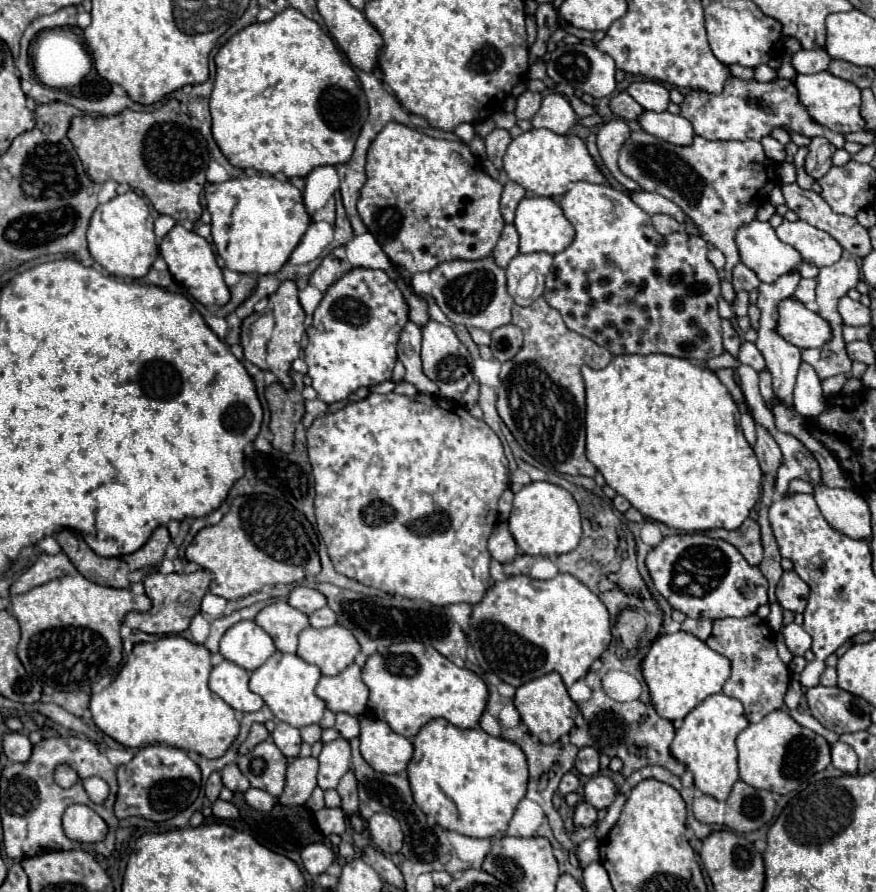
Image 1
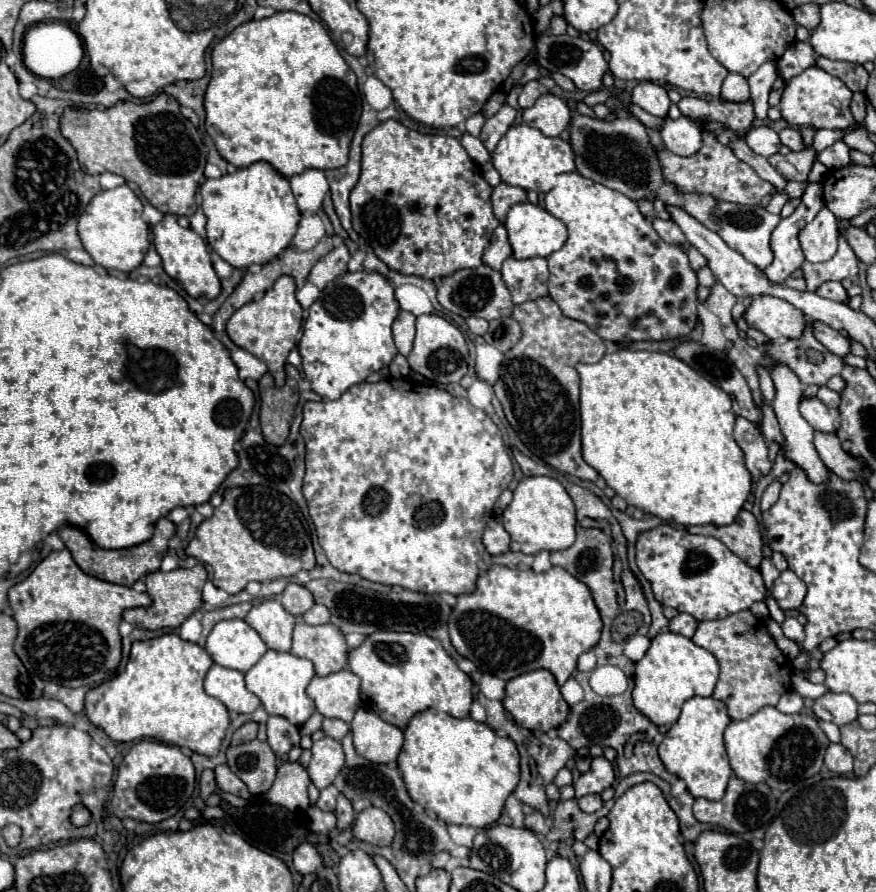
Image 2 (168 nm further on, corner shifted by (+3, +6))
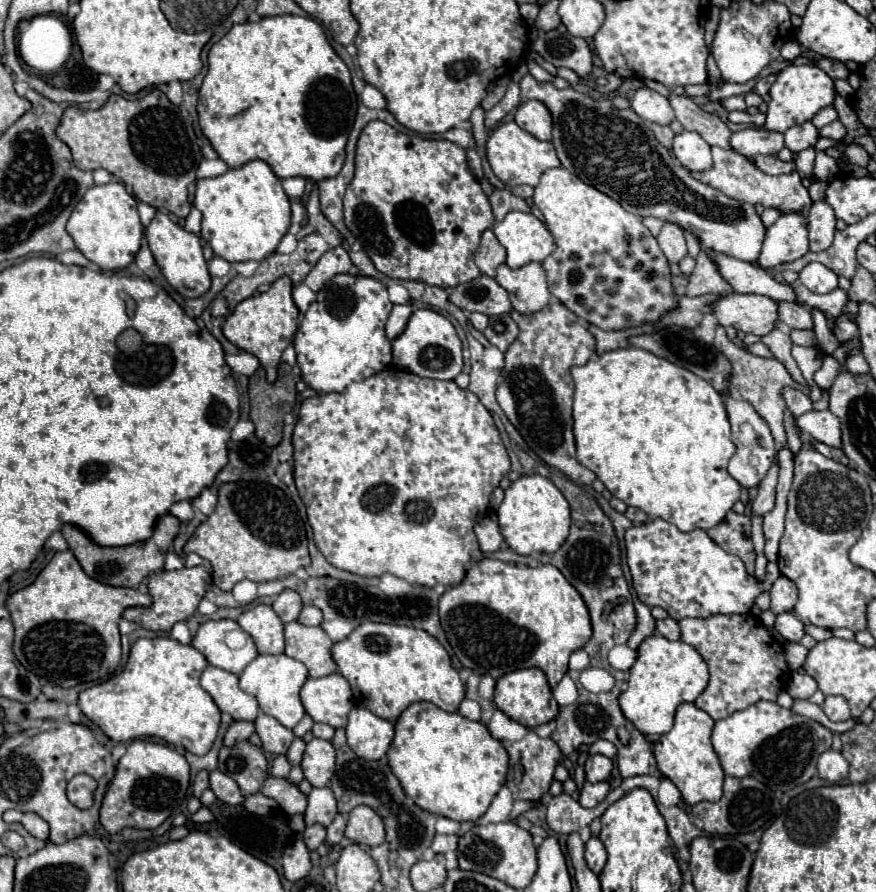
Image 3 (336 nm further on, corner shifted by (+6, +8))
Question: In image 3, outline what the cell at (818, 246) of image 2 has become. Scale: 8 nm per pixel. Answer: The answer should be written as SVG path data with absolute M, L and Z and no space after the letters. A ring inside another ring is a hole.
M813 202L813 210L807 214L809 222L809 250L821 252L833 244L835 214L827 202Z

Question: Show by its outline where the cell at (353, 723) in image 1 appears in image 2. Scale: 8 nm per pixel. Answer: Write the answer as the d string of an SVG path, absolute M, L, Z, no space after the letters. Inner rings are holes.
M324 718L322 722L322 732L334 740L342 740L348 732L350 732L350 726L344 722L344 720L332 720L332 718Z

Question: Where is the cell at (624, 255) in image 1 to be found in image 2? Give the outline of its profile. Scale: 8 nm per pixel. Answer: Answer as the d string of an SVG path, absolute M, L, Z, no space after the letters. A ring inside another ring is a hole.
M578 172L560 174L556 186L544 196L544 208L568 228L566 244L550 254L548 260L548 290L564 316L580 320L592 328L602 340L610 342L638 342L638 340L668 340L688 336L698 320L696 310L696 272L688 264L688 252L674 244L664 244L652 222L648 222L636 202L624 194L594 184Z

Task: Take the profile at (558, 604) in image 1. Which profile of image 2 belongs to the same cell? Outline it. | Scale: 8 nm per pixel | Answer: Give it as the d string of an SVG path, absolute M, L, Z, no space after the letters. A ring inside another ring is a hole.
M494 564L484 574L480 574L474 592L456 596L456 606L448 618L448 628L456 652L472 660L480 672L510 680L520 674L546 668L562 686L576 672L578 656L598 644L602 620L588 586L576 580L564 568L552 566L550 570L538 574L534 570L518 570Z

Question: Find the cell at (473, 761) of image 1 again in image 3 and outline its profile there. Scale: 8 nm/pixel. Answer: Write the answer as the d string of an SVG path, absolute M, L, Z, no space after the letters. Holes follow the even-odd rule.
M417 702L411 704L395 722L395 738L391 748L387 750L389 766L393 774L399 778L405 794L417 802L423 810L445 816L457 822L477 822L487 808L491 806L491 800L499 792L499 788L505 784L505 774L509 770L509 754L503 748L499 740L495 740L487 726L481 722L473 722L461 714L451 714L441 708L437 708L431 702Z

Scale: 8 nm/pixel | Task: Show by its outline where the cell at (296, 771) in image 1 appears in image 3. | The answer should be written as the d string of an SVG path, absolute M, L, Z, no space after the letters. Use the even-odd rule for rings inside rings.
M269 776L261 788L261 794L273 798L287 814L303 814L307 808L307 796L297 784L291 784L285 778Z

